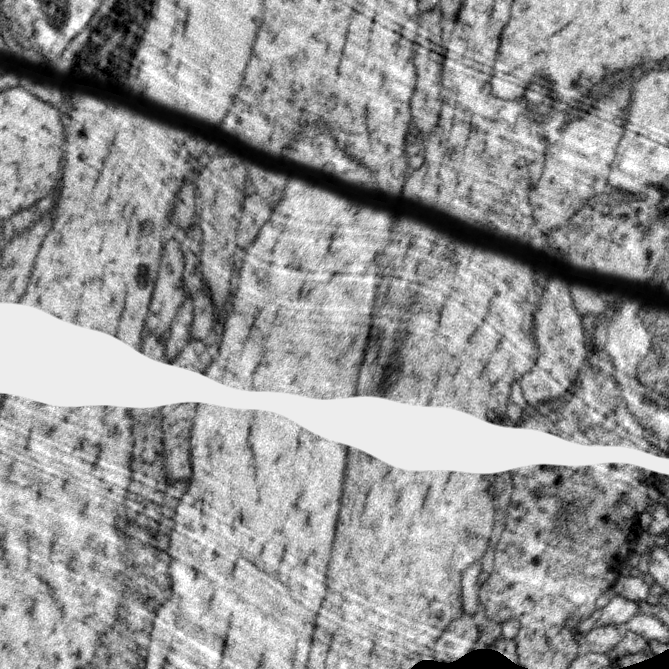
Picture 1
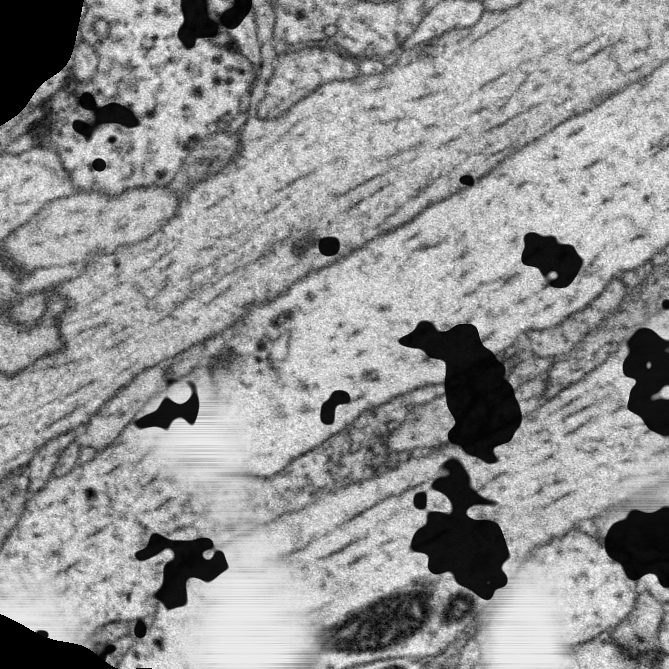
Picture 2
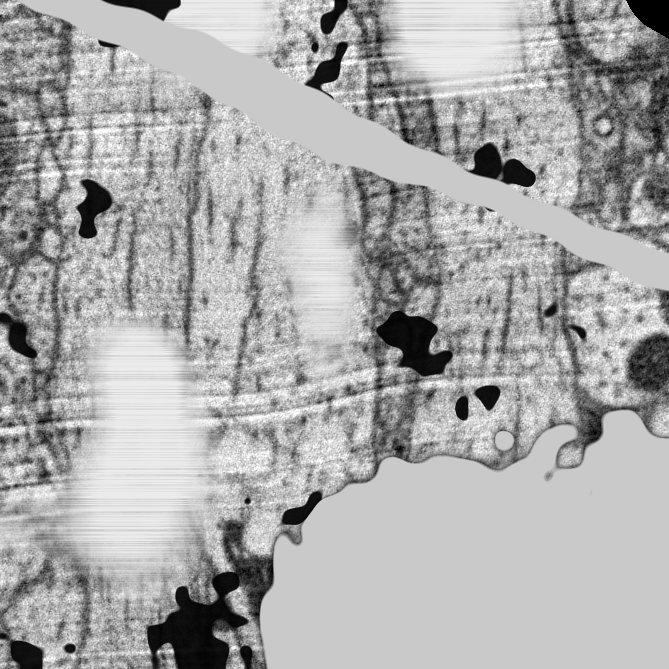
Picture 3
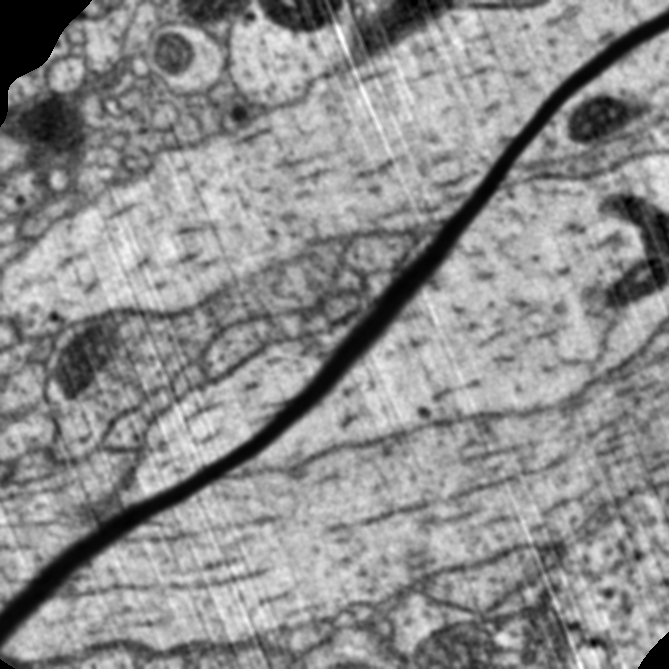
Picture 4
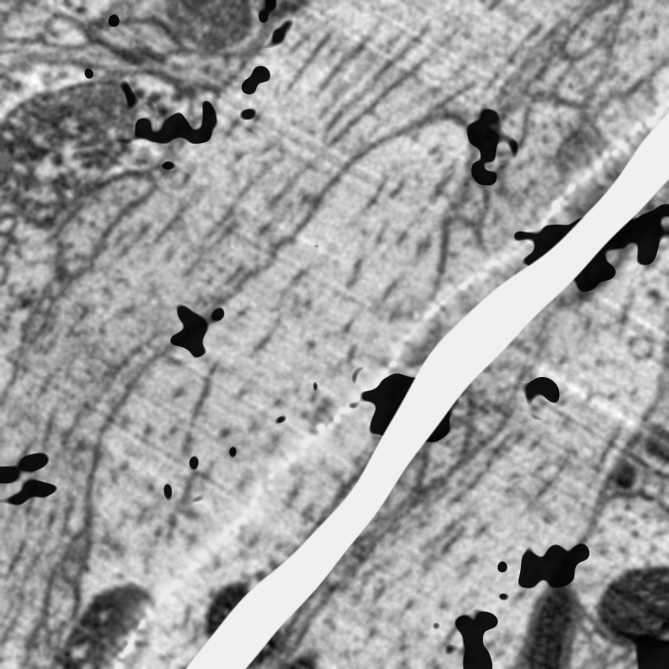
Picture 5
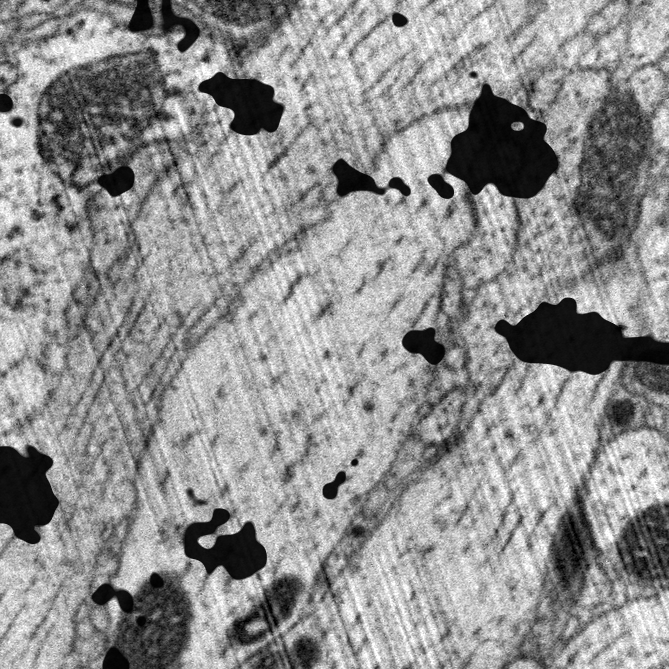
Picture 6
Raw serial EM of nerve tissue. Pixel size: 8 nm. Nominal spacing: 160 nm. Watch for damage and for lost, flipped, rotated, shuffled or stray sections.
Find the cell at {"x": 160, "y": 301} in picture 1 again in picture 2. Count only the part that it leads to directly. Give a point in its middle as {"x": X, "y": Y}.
{"x": 527, "y": 398}

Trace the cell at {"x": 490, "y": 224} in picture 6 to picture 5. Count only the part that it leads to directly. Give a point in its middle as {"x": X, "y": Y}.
{"x": 465, "y": 262}

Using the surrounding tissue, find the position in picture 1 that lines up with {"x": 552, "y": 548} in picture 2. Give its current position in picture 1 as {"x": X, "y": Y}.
{"x": 57, "y": 156}

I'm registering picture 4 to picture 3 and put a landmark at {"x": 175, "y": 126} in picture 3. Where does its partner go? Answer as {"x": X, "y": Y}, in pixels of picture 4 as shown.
{"x": 223, "y": 514}

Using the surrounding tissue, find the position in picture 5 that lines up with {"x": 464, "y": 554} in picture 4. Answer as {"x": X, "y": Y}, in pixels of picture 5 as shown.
{"x": 143, "y": 216}

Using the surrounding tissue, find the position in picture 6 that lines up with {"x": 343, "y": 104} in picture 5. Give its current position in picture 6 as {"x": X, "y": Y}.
{"x": 378, "y": 61}

